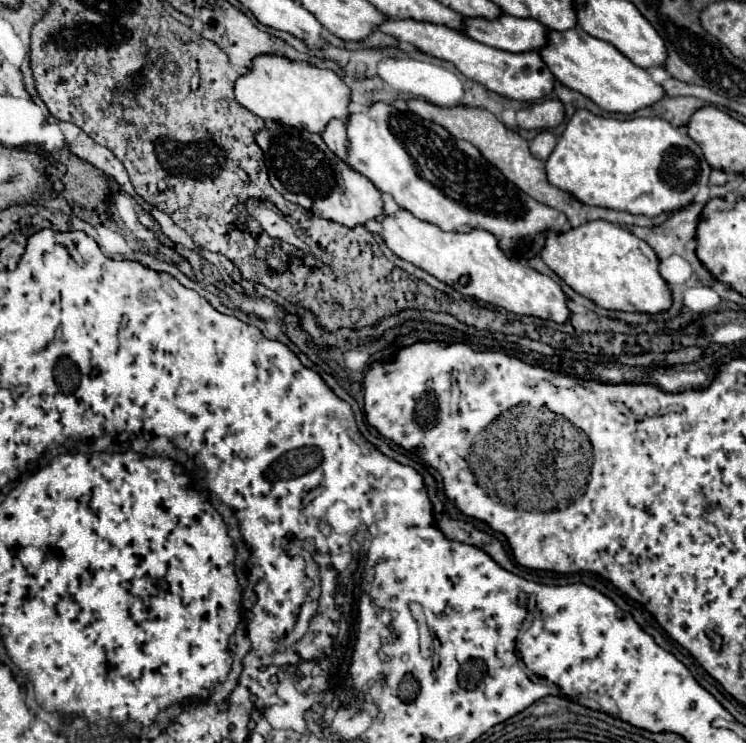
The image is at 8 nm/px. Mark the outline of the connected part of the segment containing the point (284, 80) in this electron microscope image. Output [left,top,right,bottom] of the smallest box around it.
[235,55,351,133]

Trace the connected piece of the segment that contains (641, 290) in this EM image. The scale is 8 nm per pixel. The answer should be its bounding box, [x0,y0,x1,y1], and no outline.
[541,221,673,315]

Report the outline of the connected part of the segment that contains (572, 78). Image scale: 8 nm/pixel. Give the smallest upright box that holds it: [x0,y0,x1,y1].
[541,27,665,115]

